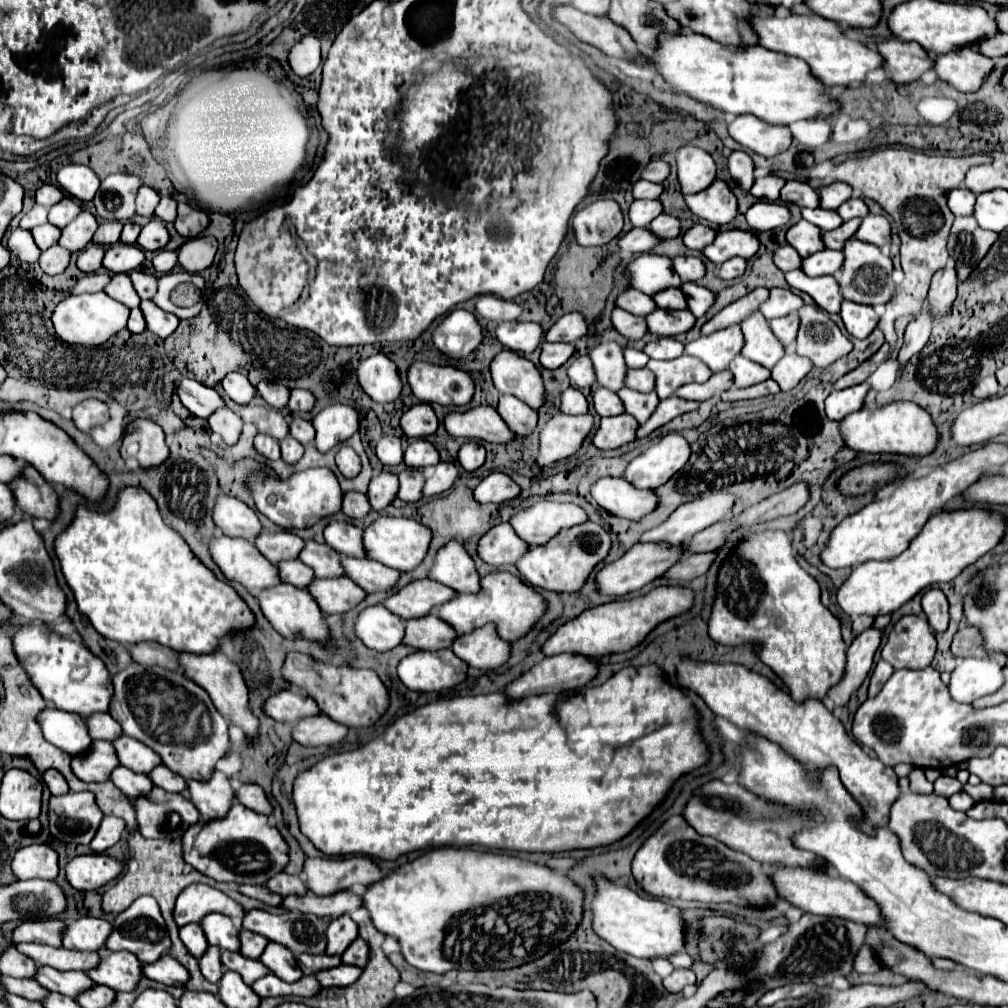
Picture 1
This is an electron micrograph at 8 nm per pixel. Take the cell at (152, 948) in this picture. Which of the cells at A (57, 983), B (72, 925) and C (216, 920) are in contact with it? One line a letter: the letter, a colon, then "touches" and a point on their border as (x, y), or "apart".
A: apart
B: touches (106, 938)
C: apart

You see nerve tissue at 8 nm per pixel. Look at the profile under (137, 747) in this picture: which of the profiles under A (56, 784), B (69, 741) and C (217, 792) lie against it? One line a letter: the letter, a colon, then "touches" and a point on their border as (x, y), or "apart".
A: apart
B: apart
C: apart

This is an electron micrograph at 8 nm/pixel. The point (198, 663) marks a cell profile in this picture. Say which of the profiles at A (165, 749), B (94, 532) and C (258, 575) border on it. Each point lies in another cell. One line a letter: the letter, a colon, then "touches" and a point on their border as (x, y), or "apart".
A: touches (204, 690)
B: touches (196, 653)
C: apart

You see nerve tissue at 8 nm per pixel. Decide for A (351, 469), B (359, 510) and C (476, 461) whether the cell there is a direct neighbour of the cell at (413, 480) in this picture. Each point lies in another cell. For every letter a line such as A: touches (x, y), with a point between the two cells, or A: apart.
A: apart
B: apart
C: apart

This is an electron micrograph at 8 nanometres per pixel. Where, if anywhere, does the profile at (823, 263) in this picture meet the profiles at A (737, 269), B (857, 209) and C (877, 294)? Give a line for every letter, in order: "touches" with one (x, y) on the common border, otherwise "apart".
A: apart
B: apart
C: touches (841, 262)

